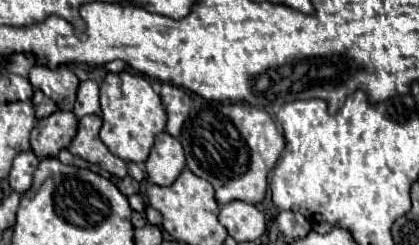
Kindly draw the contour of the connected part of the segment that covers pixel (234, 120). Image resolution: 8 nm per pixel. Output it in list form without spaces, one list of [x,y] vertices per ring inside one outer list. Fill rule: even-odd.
[[[201,102],[193,106],[179,142],[183,144],[187,166],[193,174],[213,184],[219,204],[231,200],[259,204],[267,192],[267,176],[285,150],[285,136],[273,118],[245,102]]]

